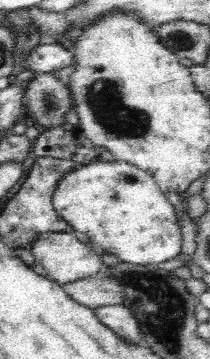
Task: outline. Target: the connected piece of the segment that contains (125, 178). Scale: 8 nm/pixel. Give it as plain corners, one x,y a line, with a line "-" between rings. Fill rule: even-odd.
111,161
80,165
75,172
67,174
65,178
61,178
59,186
57,186
55,194
53,194
52,203
54,204
57,213
59,213
61,218
65,219
68,224
74,228
76,234
80,235
89,243
94,243
99,250
105,250
106,254
116,256
120,261
142,265
157,265
163,264
163,262
169,262
170,260
175,260
175,258
179,257
179,254
181,253
181,226
179,225
179,218
177,218
177,210
173,207
174,200
168,195
165,195
149,173
138,169
136,166
131,164

